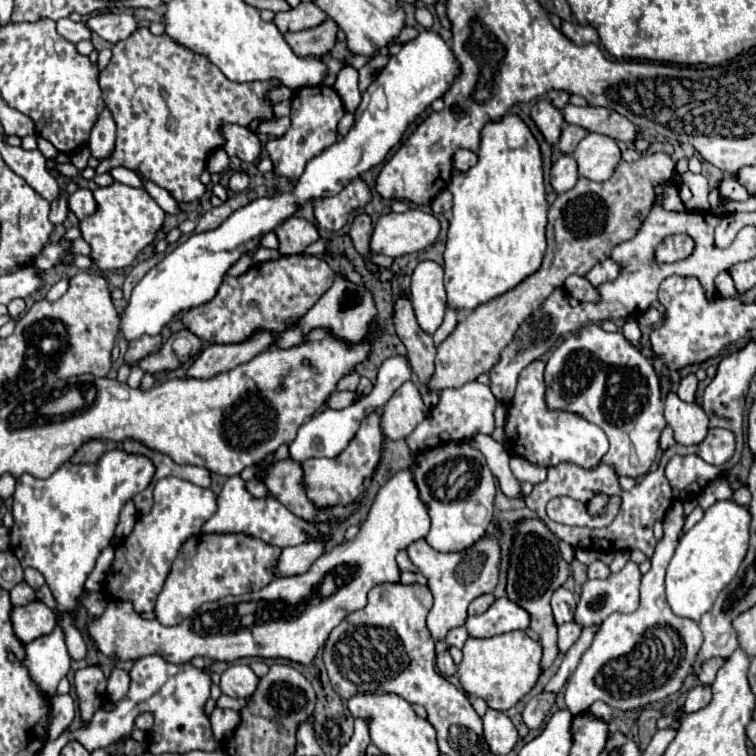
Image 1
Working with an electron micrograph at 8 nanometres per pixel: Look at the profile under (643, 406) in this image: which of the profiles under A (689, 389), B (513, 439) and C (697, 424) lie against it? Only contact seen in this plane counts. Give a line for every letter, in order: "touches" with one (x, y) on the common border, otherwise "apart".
A: apart
B: touches (575, 412)
C: touches (663, 410)

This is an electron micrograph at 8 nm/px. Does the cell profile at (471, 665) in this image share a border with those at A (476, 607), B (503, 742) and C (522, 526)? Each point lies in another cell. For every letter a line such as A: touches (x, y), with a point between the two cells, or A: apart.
A: apart
B: touches (496, 709)
C: touches (542, 654)

